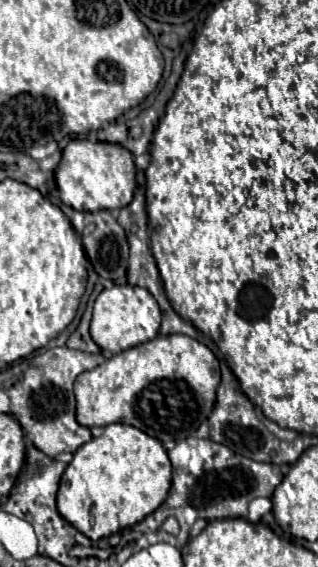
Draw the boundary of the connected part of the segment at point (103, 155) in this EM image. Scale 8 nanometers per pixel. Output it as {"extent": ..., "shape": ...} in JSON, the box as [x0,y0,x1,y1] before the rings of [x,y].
{"extent":[56,140,136,210],"shape":[[[70,140],[62,150],[62,160],[56,168],[56,184],[60,200],[74,210],[114,210],[124,208],[132,202],[136,188],[136,168],[132,154],[110,142],[90,142],[90,140]]]}

